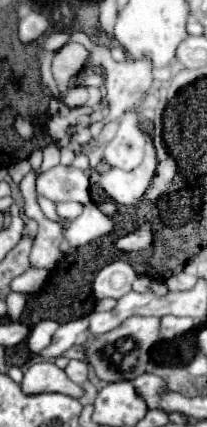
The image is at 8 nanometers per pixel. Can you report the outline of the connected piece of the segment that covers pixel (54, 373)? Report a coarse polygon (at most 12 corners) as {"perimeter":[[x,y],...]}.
{"perimeter":[[53,362],[33,364],[23,376],[27,396],[59,392],[79,398],[83,388]]}

